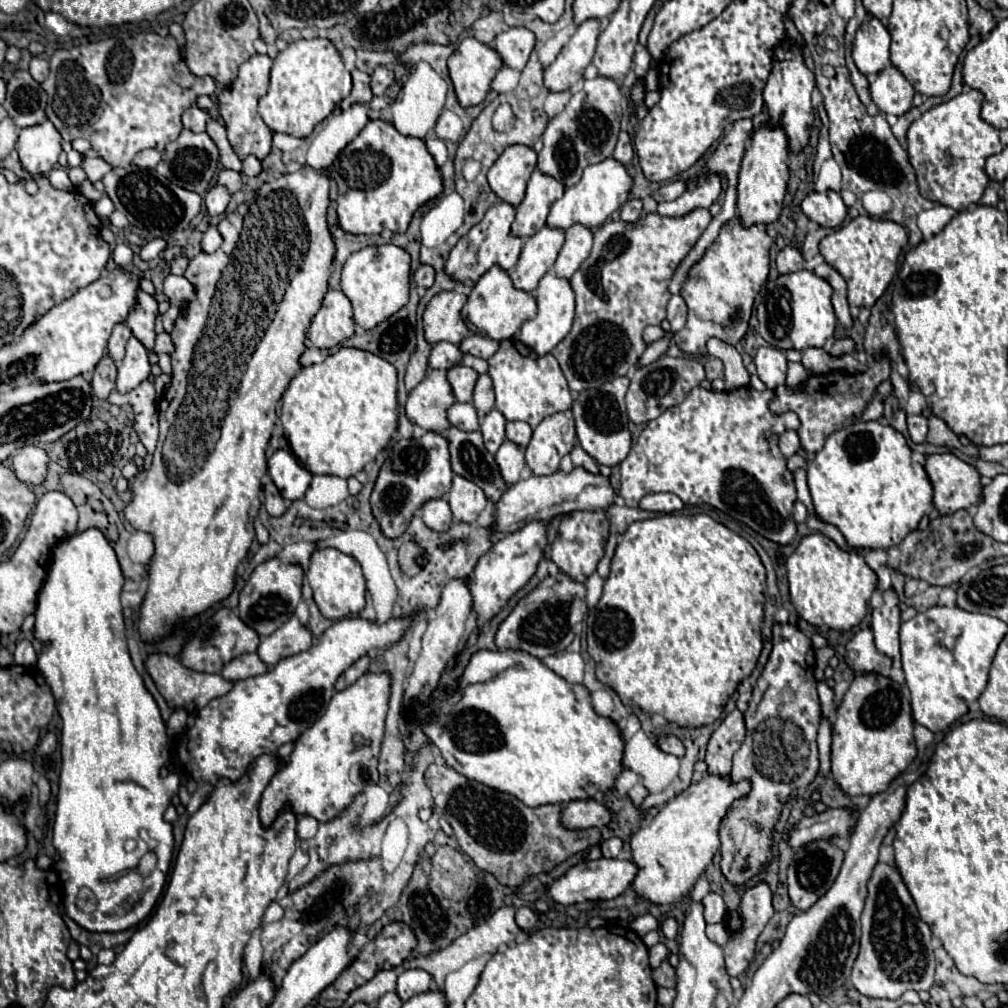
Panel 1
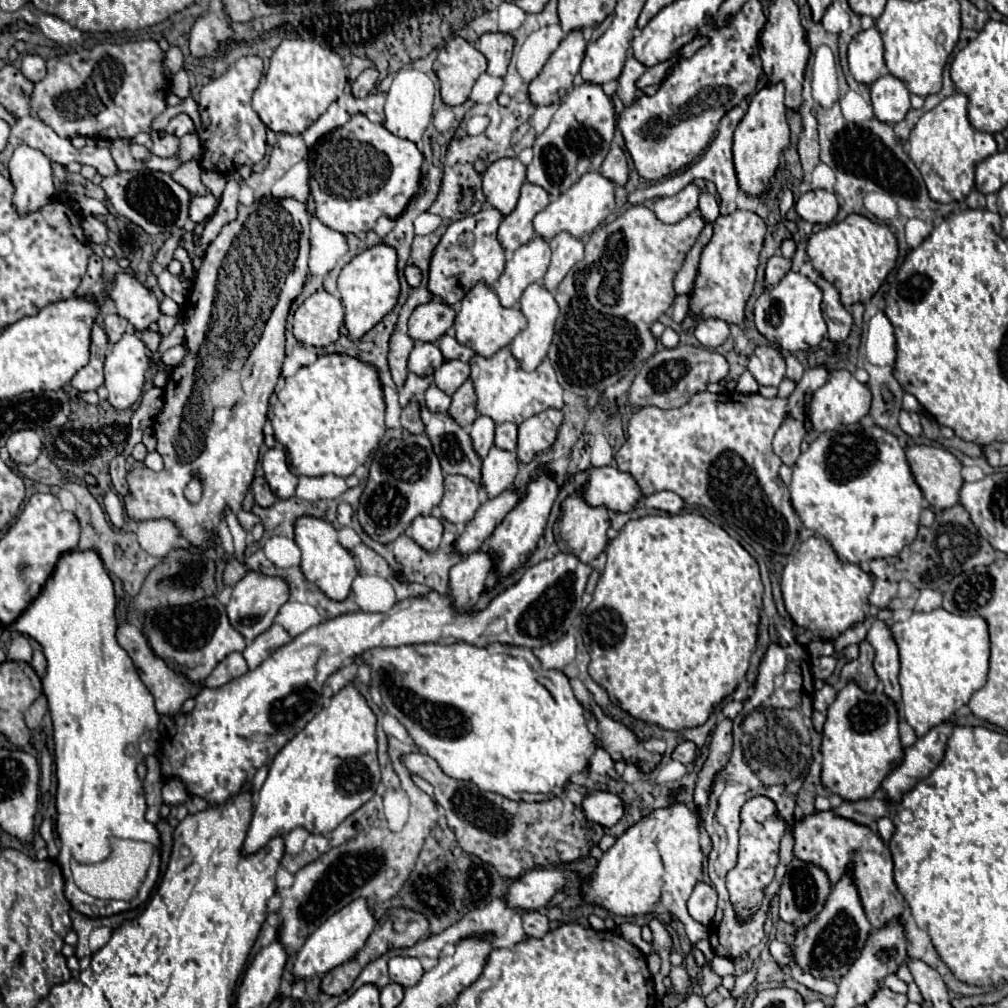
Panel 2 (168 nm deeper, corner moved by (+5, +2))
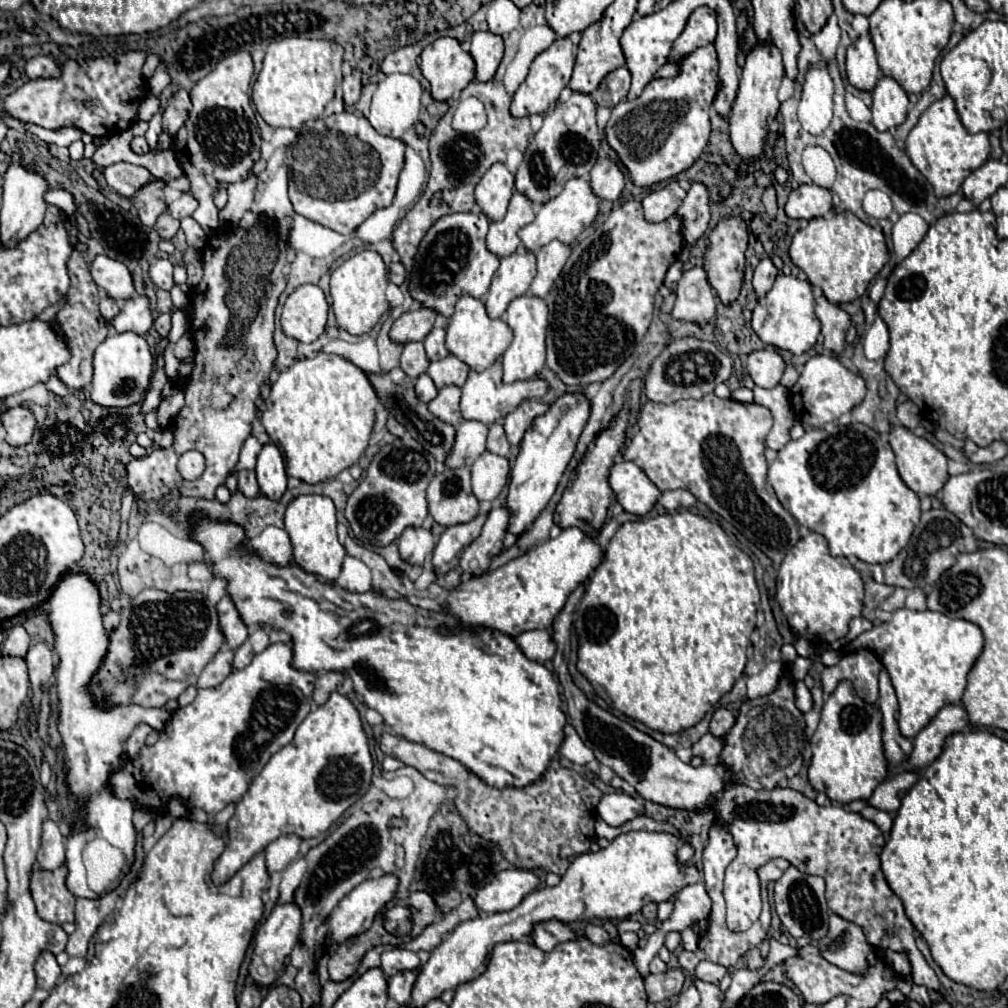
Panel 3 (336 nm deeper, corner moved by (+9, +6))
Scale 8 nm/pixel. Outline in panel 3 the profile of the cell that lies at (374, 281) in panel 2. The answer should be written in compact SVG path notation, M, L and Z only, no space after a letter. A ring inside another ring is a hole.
M360 251L350 259L346 259L336 271L332 271L332 279L330 279L332 309L334 309L338 327L348 331L350 335L368 333L390 307L386 299L386 287L388 287L388 271L380 253Z

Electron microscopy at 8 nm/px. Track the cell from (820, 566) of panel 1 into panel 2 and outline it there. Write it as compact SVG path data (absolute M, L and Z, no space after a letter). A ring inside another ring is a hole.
M810 537L800 543L781 576L781 591L786 611L798 627L820 633L820 639L834 641L848 627L864 621L864 607L872 591L872 579L858 565L844 565L832 545L822 537Z

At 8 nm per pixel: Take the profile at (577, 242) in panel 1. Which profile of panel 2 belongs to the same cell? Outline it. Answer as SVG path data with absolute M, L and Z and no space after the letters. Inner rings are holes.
M560 233L550 239L548 245L552 249L552 261L544 275L544 285L550 289L550 293L554 293L566 273L584 257L584 243L568 233Z

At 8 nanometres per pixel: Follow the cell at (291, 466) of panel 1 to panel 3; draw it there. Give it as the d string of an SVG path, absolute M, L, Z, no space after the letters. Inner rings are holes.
M268 443L262 447L258 455L258 465L256 465L256 477L260 491L270 497L270 499L280 499L286 491L286 469L284 469L284 457L280 449L274 443Z

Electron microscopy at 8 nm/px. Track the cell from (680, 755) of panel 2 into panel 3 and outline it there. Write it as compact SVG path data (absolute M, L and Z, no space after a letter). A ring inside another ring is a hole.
M706 733L704 737L700 737L694 745L692 745L692 753L702 757L704 763L718 763L718 755L720 755L720 749L722 749L722 739L716 739L712 737L710 733Z

